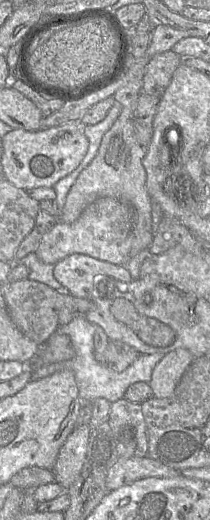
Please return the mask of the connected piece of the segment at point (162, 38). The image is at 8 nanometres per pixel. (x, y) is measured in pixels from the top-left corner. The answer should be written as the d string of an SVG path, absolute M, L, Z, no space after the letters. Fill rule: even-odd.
M167 25L155 26L151 32L151 39L146 54L141 59L132 60L122 76L122 87L113 95L121 105L121 111L111 128L103 135L99 149L89 165L79 174L70 188L61 221L72 223L79 218L84 209L100 197L115 197L126 201L134 211L132 243L129 257L132 258L143 250L148 250L154 236L154 223L152 219L153 202L146 189L146 171L142 164L145 149L136 138L133 125L133 112L139 94L142 92L142 80L148 61L156 54L171 50L181 39L188 37L188 32Z

